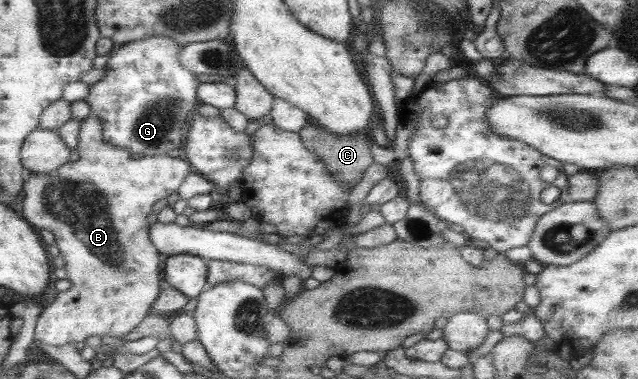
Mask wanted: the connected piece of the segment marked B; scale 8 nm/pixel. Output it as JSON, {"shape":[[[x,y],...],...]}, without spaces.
{"shape":[[[87,115],[79,124],[79,135],[81,143],[77,151],[81,154],[78,160],[64,162],[61,166],[53,169],[50,173],[39,174],[26,172],[24,181],[22,182],[23,198],[21,198],[21,218],[25,219],[35,230],[48,230],[53,234],[55,246],[59,250],[59,256],[65,263],[64,269],[67,274],[67,280],[71,283],[71,287],[65,291],[59,291],[55,299],[46,307],[43,307],[37,317],[34,327],[34,341],[47,346],[63,346],[65,344],[77,343],[85,341],[85,338],[103,336],[111,336],[112,338],[123,338],[129,335],[131,330],[135,329],[139,323],[145,318],[151,303],[159,292],[159,253],[152,245],[148,235],[147,216],[151,212],[151,206],[155,201],[161,200],[169,194],[176,192],[179,183],[187,176],[191,170],[189,163],[182,157],[171,157],[157,153],[155,156],[143,156],[131,159],[128,150],[116,147],[103,141],[101,138],[101,124],[99,118]]]}

